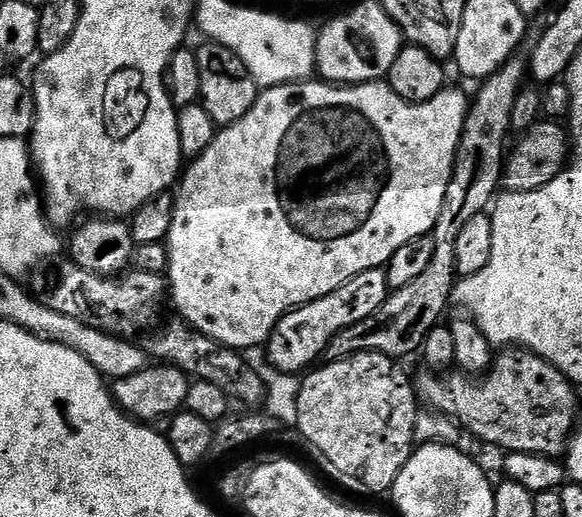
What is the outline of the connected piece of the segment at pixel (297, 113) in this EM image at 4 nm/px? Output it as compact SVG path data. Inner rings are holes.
M308 80L266 87L253 108L249 108L249 112L241 116L241 120L231 126L222 127L216 133L213 144L209 144L209 148L205 148L201 156L190 159L189 165L178 179L177 189L173 194L175 203L171 223L165 239L165 281L169 287L169 302L175 305L175 310L179 313L176 315L192 330L199 331L206 338L212 338L216 344L247 352L250 346L262 347L271 337L271 330L289 311L313 300L321 300L321 296L329 296L329 292L341 288L341 284L353 280L353 276L361 272L386 267L397 248L409 244L409 240L428 237L437 224L441 200L445 200L445 188L449 188L455 153L459 147L468 109L468 95L463 95L459 90L444 88L440 94L433 96L433 100L407 102L397 96L397 92L393 92L383 80L361 82L357 86Z

